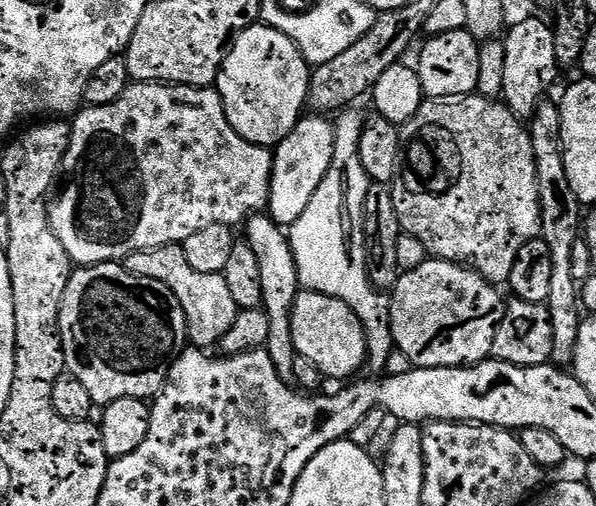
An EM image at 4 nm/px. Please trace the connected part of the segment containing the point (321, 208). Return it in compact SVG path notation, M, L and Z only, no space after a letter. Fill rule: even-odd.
M354 110L343 111L337 117L330 169L319 179L316 194L312 194L312 202L308 202L308 210L300 214L297 222L288 229L288 235L299 285L305 291L319 292L344 302L358 315L366 333L369 363L374 363L378 371L375 373L382 374L387 371L386 359L395 351L390 329L390 298L371 284L366 269L366 231L362 225L362 211L372 181L366 175L358 153L364 116L350 111Z

